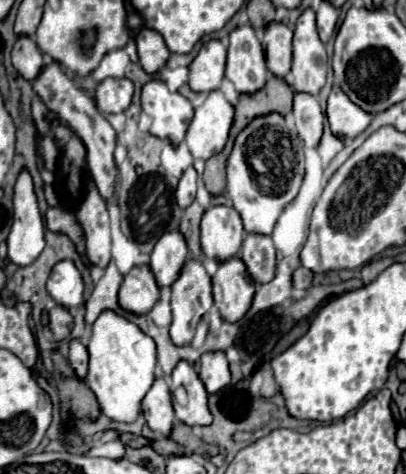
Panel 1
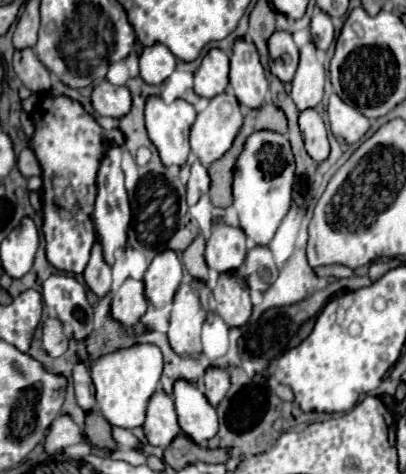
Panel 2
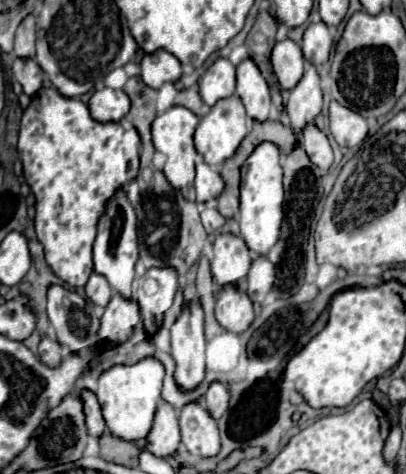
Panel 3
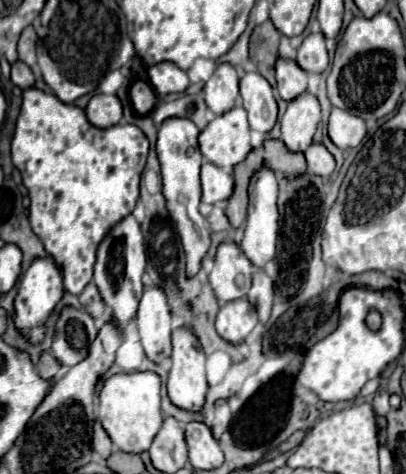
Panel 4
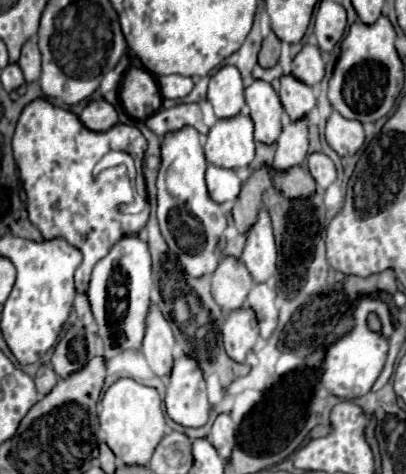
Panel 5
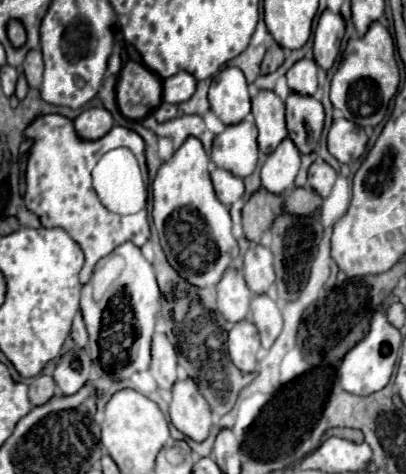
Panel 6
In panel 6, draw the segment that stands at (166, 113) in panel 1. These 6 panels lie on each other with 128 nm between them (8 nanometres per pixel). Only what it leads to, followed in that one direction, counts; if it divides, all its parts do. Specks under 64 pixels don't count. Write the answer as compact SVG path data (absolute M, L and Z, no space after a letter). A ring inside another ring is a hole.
M188 136L184 144L160 166L152 184L152 218L160 234L162 250L176 272L186 282L200 288L216 286L224 270L238 256L238 242L232 236L228 206L220 204L214 194L208 164L210 158L202 148L202 142L194 136Z

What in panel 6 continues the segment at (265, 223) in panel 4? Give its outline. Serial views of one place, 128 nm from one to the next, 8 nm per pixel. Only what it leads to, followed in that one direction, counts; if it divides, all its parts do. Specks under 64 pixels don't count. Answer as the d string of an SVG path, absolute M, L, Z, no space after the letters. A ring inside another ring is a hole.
M250 244L248 252L244 254L244 266L242 272L246 276L248 288L256 292L268 292L268 288L274 284L274 266L272 266L272 252L270 248L262 244Z

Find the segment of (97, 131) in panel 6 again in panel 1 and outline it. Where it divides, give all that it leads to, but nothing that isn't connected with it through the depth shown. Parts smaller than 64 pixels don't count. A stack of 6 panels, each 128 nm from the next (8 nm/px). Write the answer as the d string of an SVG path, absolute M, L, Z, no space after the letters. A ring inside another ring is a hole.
M106 78L98 84L94 100L102 114L120 114L132 102L132 94L134 86L128 78Z

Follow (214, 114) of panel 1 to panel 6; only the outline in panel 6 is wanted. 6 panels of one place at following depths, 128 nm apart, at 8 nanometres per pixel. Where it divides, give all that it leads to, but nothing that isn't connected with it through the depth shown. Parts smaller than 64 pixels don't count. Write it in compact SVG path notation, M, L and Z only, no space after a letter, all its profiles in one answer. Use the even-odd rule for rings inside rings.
M242 120L238 124L226 126L214 136L210 160L224 170L244 178L250 176L258 164L258 142L256 124L252 120Z

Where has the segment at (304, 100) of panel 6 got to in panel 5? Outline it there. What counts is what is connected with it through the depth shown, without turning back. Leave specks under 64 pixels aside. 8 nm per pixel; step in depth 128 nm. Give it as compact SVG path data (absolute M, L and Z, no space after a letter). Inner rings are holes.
M286 74L280 78L278 94L280 94L280 102L282 102L284 110L294 120L296 120L296 116L308 114L316 104L316 96L312 94L312 88L308 84L304 84L302 80L294 78L292 74Z

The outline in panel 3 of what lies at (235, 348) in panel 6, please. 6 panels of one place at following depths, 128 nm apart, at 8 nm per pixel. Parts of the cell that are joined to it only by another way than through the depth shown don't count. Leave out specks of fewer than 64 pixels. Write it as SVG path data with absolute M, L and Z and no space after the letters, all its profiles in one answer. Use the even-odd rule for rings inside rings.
M222 286L216 300L216 320L230 332L244 332L254 320L254 306L248 294L236 286Z

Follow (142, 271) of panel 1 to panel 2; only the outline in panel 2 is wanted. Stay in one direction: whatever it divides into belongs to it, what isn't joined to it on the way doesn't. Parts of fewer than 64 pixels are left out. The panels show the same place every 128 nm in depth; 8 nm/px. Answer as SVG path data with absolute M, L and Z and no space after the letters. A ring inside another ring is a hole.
M126 278L124 284L112 294L112 316L126 326L138 324L146 314L146 308L148 300L144 296L142 280Z

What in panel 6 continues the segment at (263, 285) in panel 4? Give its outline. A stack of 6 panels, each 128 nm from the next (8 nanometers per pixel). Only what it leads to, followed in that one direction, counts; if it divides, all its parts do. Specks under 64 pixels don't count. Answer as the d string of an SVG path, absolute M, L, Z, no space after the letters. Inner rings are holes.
M268 294L254 296L250 308L252 308L250 318L260 332L262 346L270 348L282 330L282 310L272 298L268 298Z

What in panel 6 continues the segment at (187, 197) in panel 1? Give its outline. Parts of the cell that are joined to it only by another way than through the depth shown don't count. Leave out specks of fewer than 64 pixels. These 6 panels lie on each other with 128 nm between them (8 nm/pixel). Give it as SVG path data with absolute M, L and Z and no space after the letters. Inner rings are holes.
M214 168L210 172L210 180L214 184L216 196L222 204L230 206L236 200L240 200L244 196L244 182L238 176L232 176L232 172L222 170L222 168Z

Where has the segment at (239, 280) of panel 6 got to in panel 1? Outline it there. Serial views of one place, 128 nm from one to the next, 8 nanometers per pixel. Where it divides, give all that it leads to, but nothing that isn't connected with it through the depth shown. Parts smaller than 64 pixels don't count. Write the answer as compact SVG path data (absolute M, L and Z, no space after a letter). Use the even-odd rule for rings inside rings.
M210 206L204 210L200 222L200 240L208 258L224 262L236 256L244 234L240 214L232 206Z

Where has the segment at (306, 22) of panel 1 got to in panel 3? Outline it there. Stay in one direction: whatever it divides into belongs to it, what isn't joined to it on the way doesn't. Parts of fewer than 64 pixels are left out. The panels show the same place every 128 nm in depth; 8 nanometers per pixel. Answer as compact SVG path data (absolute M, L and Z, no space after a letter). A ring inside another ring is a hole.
M308 66L302 80L290 90L290 100L286 104L290 128L302 136L302 128L308 122L314 122L314 118L322 110L322 88L320 88L320 76L316 66Z

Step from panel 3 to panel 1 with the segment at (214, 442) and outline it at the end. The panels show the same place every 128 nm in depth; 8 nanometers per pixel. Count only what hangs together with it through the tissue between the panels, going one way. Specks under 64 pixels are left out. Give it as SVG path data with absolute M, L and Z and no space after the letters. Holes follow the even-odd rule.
M180 360L170 374L170 392L176 418L188 426L206 426L212 422L208 410L208 392L196 372L196 368Z

